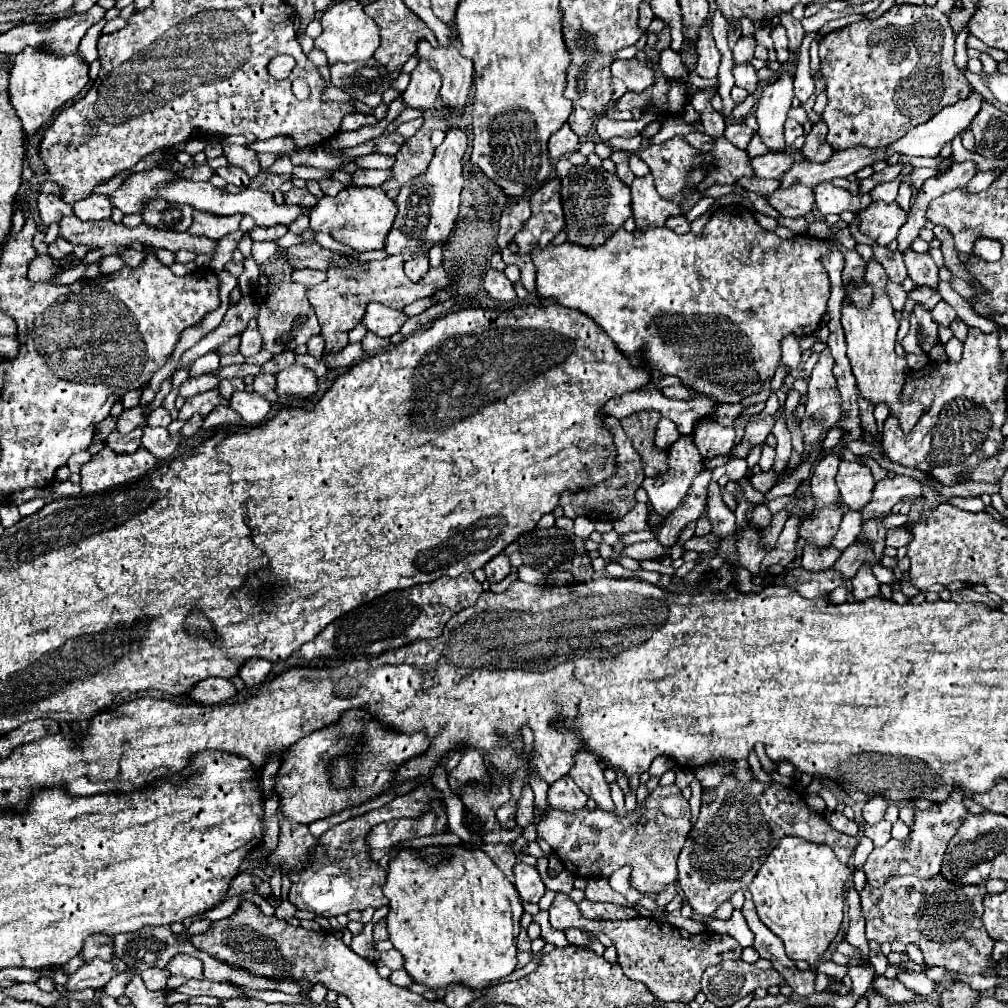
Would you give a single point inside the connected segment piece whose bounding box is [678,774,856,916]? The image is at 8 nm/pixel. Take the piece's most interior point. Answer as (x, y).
(740, 823)

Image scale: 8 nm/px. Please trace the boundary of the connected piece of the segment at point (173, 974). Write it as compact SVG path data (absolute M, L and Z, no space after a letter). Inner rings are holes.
M176 954L168 966L170 970L170 980L168 980L168 986L172 990L176 990L178 986L182 986L184 982L196 978L200 980L202 978L202 960L190 956L190 954Z

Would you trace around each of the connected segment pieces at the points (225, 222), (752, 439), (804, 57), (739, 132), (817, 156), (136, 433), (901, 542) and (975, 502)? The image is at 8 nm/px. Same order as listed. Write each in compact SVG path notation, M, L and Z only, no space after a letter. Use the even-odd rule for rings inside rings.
M194 210L192 226L188 228L188 232L198 234L198 236L206 236L210 240L220 240L222 236L226 236L230 232L236 232L240 220L242 220L240 214L216 216L216 214L210 214L210 212Z
M758 414L752 416L748 426L746 426L746 436L744 436L742 444L732 450L734 452L732 458L746 458L750 446L752 444L762 444L766 440L766 436L772 432L772 426L774 426L774 418L772 416L768 416L768 418L760 418Z
M816 32L808 34L806 40L802 42L800 48L800 62L796 62L796 72L794 72L794 96L804 104L812 94L814 94L814 80L810 74L810 48L811 42L817 37Z
M728 124L724 136L726 136L726 140L730 140L736 148L746 148L748 142L752 140L752 136L754 136L754 130L748 128L746 124Z
M818 120L812 130L810 130L810 136L806 138L806 144L802 148L802 154L804 158L812 160L812 162L826 162L830 156L832 156L832 146L828 144L826 140L826 122L824 120Z
M142 426L134 428L132 432L128 434L120 434L120 432L112 432L108 436L108 446L114 448L116 452L122 452L122 454L134 454L138 448L140 448L140 442L142 440Z
M904 528L888 530L888 534L886 534L886 546L900 548L900 546L906 546L908 542L910 542L910 532L906 532Z
M952 497L949 499L949 502L953 503L959 509L971 513L981 512L984 511L985 509L984 504L979 497L971 498Z

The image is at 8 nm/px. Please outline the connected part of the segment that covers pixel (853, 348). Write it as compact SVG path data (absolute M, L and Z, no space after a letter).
M878 260L868 262L866 282L874 288L874 300L872 300L870 308L860 310L852 304L846 304L842 308L842 326L844 326L844 334L846 334L846 344L848 344L848 360L850 360L852 374L856 378L856 386L860 390L860 396L874 406L884 402L890 408L890 414L894 418L898 418L904 434L908 434L916 426L918 418L922 416L924 406L920 402L912 404L912 402L900 400L902 386L904 386L904 380L908 374L908 364L906 364L906 360L898 360L898 356L894 352L898 320L894 318L892 304L890 304L886 290L884 290L888 276L886 276L886 272Z

